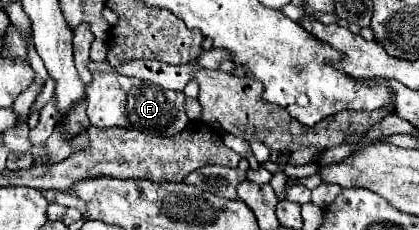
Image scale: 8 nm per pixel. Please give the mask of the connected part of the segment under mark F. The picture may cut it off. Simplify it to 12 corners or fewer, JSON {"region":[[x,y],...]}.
{"region":[[95,72],[93,126],[175,136],[185,94]]}

